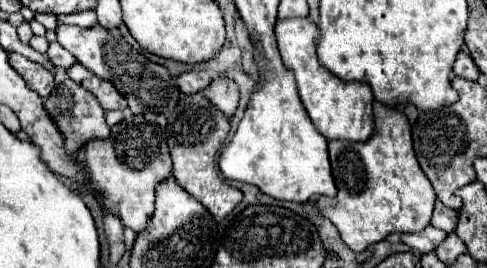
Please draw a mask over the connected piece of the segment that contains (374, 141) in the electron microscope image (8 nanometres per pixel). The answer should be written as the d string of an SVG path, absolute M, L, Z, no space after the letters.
M374 102L374 134L366 142L330 140L330 164L338 186L334 198L318 198L318 210L334 222L342 240L356 252L384 240L392 232L420 232L430 224L436 194L418 166L408 118Z

